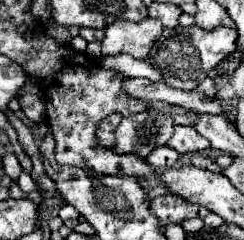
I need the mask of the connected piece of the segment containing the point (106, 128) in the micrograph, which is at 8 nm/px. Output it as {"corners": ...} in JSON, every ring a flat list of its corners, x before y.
{"corners":[[111,114,111,118,105,118,101,124,99,124,99,128,97,128,97,138,99,138,99,142,101,142,101,146,103,148,113,148,115,146,115,136,113,136,113,132,115,132,115,126,121,122,121,114]]}

